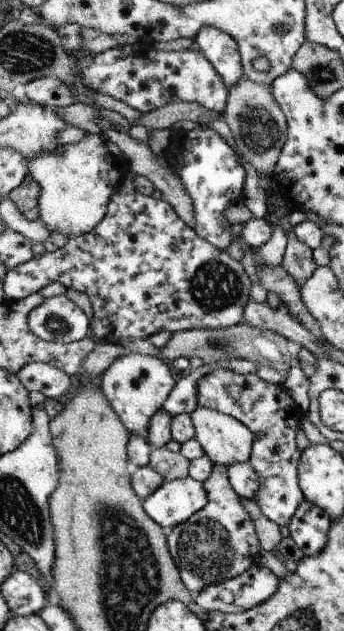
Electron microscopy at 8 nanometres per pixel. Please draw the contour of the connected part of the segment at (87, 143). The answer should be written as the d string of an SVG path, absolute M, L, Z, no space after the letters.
M88 134L80 143L64 145L62 152L30 161L29 174L39 183L39 219L48 231L66 237L90 233L106 215L112 194L131 173L130 162L118 145L102 134Z

